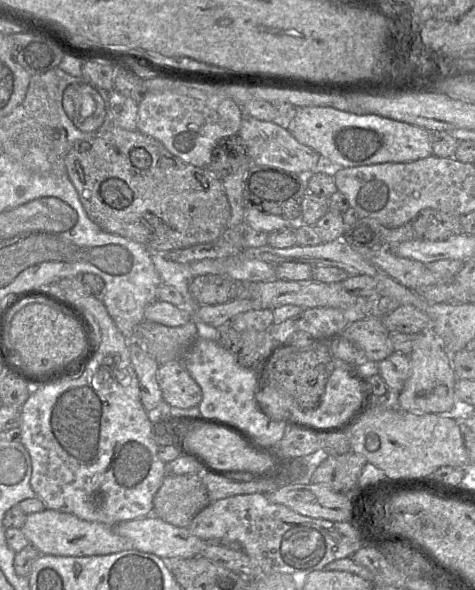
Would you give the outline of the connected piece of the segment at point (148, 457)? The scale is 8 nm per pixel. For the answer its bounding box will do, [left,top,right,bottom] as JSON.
[20,274,167,526]

